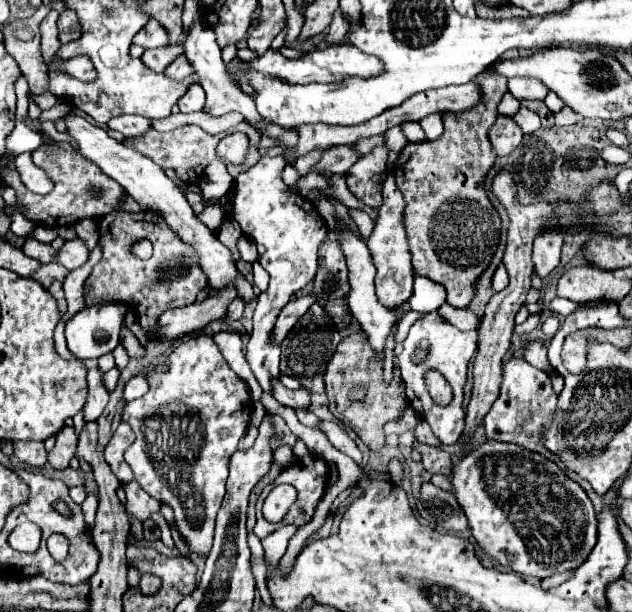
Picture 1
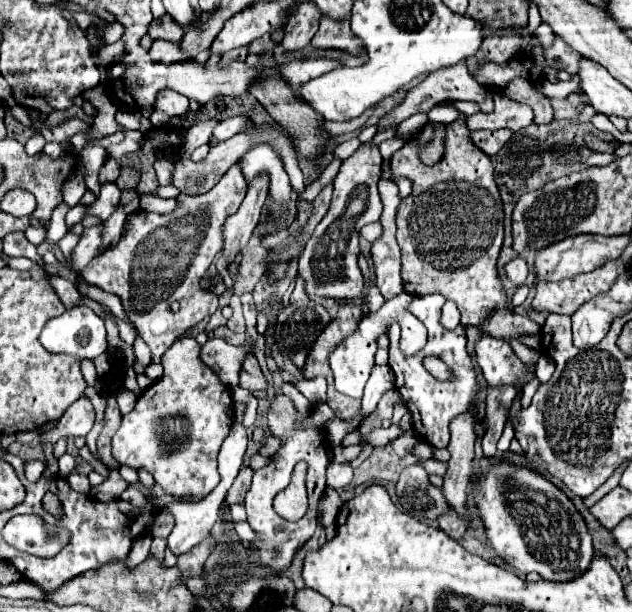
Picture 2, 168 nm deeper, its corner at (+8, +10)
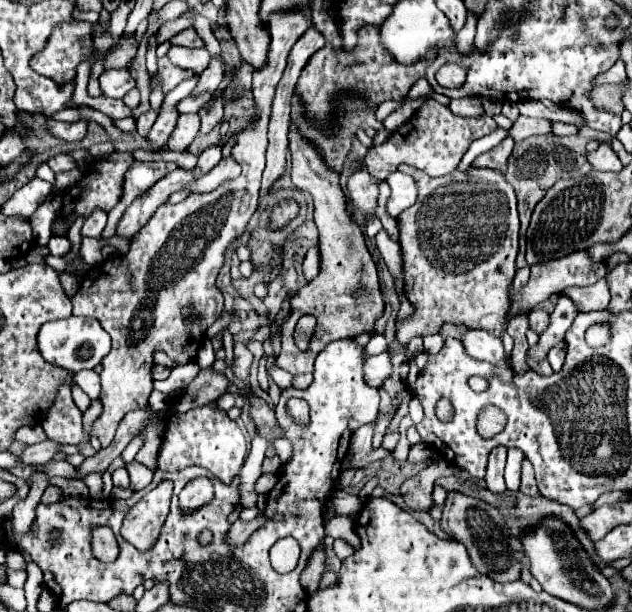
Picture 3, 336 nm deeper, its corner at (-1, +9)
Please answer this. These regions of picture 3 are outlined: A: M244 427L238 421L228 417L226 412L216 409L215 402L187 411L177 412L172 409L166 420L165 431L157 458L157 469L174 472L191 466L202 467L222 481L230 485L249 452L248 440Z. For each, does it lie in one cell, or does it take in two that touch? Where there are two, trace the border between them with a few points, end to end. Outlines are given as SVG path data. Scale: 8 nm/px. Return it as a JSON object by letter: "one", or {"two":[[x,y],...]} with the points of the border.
{"A":"one"}

